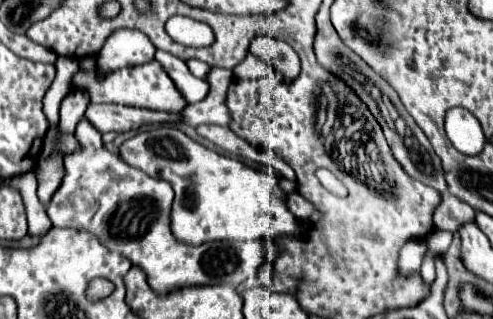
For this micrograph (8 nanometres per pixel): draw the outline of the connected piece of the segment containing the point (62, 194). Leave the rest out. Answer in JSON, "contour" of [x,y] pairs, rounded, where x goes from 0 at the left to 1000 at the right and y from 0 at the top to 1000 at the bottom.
{"contour":[[[174,367],[162,373],[154,398],[154,436],[162,442],[166,467],[150,486],[130,492],[130,561],[118,599],[110,605],[101,643],[93,649],[93,668],[110,712],[146,712],[146,718],[174,718],[191,730],[223,787],[239,787],[252,806],[268,818],[268,831],[280,831],[300,862],[300,887],[316,918],[345,918],[365,900],[385,893],[467,893],[483,900],[503,868],[519,868],[523,837],[531,824],[556,818],[568,799],[568,781],[560,768],[540,781],[535,755],[426,755],[410,768],[377,768],[361,755],[345,718],[345,655],[353,599],[341,567],[308,561],[284,530],[264,524],[252,511],[239,486],[211,467],[203,411],[187,398]]]}

